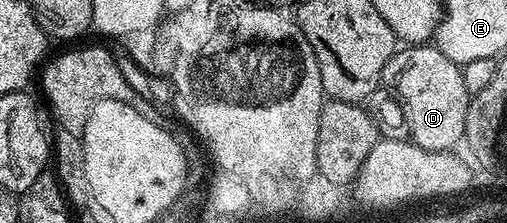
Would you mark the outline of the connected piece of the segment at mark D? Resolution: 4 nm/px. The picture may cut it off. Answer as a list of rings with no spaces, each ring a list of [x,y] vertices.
[[[404,45],[401,46],[390,57],[390,61],[386,61],[386,69],[382,69],[382,77],[380,78],[381,84],[387,90],[391,91],[397,99],[400,100],[402,109],[406,113],[406,121],[408,122],[408,134],[411,142],[415,143],[417,147],[422,149],[430,149],[431,151],[452,151],[455,148],[455,143],[458,144],[464,137],[464,126],[466,125],[466,111],[470,98],[470,92],[466,89],[466,81],[464,80],[464,73],[461,64],[450,61],[450,57],[446,57],[446,53],[442,53],[434,45]]]

